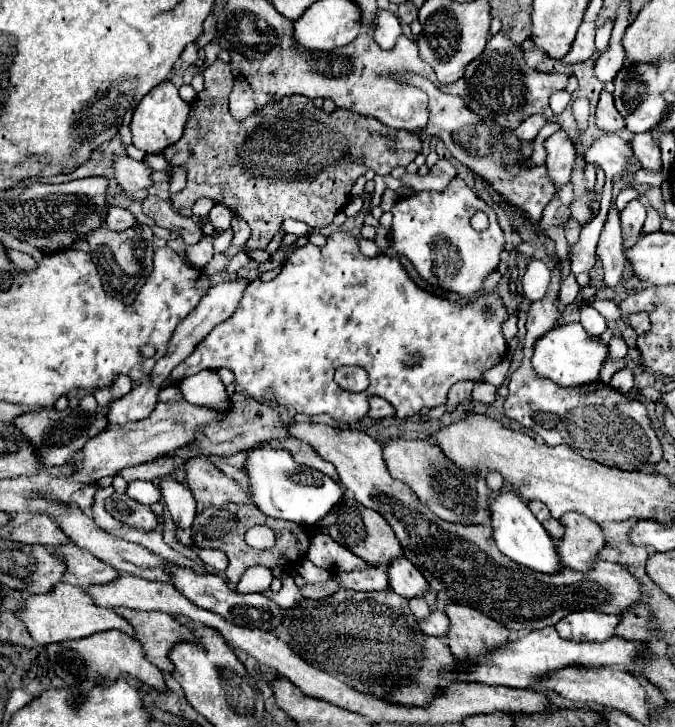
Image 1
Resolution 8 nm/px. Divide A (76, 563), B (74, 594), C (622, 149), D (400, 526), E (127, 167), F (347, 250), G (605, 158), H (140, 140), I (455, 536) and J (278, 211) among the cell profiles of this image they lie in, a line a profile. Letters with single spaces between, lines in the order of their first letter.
A
B
C G
D I
E
F
H
J

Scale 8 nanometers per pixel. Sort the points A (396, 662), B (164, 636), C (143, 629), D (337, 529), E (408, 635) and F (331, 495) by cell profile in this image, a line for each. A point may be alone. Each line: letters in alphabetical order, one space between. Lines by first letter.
A E
B C
D
F

